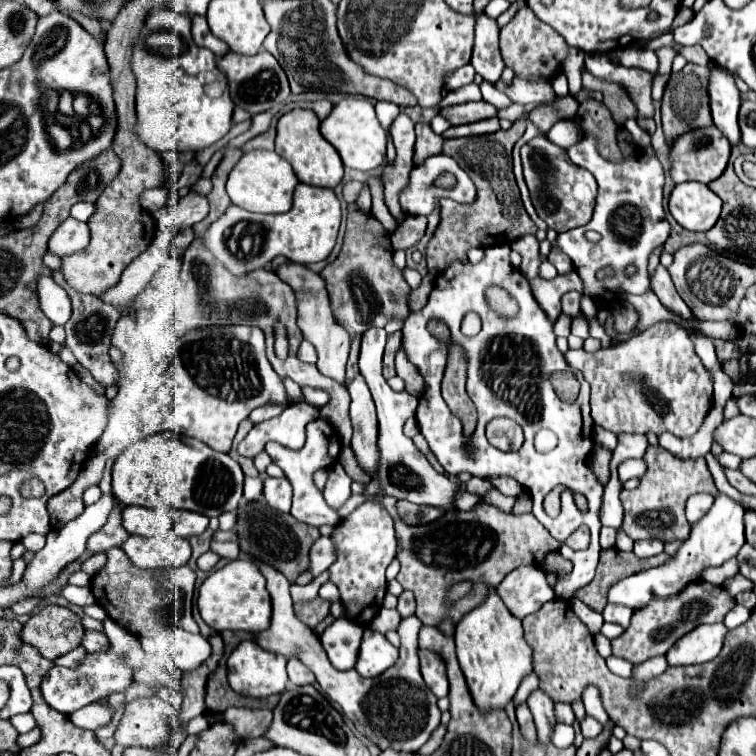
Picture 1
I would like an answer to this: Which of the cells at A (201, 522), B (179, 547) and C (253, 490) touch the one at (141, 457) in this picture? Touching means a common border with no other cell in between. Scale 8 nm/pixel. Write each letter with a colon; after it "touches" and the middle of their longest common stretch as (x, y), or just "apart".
A: touches (184, 509)
B: touches (166, 530)
C: touches (243, 488)

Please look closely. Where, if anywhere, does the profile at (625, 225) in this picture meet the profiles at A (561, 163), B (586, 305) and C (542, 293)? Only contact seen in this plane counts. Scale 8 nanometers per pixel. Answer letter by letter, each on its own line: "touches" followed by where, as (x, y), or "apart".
A: touches (597, 191)
B: touches (588, 295)
C: touches (580, 279)

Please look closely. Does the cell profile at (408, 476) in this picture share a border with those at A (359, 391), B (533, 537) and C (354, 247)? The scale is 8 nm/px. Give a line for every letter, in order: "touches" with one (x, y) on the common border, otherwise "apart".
A: touches (376, 417)
B: touches (388, 495)
C: touches (371, 326)

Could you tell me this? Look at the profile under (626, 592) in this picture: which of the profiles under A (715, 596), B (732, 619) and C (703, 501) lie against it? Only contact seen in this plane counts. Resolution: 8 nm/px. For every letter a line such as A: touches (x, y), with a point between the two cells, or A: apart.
A: touches (667, 597)
B: apart
C: touches (706, 512)

